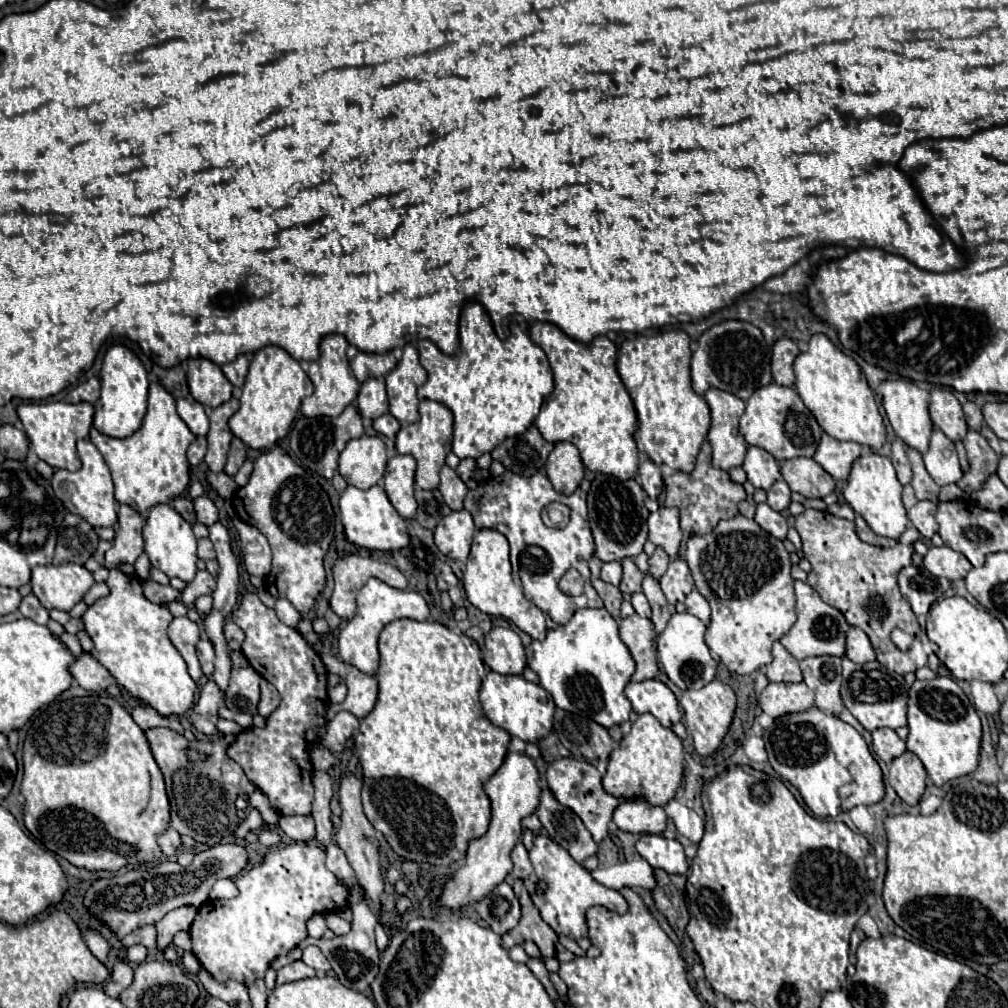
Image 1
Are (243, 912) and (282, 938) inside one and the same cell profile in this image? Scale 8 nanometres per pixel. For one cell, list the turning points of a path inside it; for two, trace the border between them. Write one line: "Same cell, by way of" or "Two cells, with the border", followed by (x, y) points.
Same cell, by way of (264, 916)

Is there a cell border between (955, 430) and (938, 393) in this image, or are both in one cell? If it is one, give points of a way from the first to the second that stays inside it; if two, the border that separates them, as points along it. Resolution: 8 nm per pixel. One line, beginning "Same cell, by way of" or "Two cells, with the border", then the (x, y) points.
Same cell, by way of (949, 422)

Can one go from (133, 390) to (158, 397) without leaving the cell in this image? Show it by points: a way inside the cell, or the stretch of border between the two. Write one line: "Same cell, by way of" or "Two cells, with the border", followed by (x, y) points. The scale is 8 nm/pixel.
Two cells, with the border (92, 427), (99, 430), (101, 434), (112, 436), (113, 438), (129, 438), (129, 436), (135, 434), (147, 415), (150, 380)

